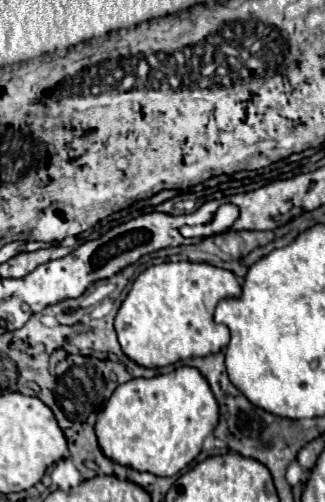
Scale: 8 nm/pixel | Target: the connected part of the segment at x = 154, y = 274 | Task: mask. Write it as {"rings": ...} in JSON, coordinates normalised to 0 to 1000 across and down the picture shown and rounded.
{"rings":[[[511,522],[462,530],[412,558],[351,641],[382,705],[462,733],[689,697],[708,661],[702,653],[658,649],[652,629],[671,598],[702,590],[738,590],[738,566],[732,554],[689,534],[628,522]]]}

